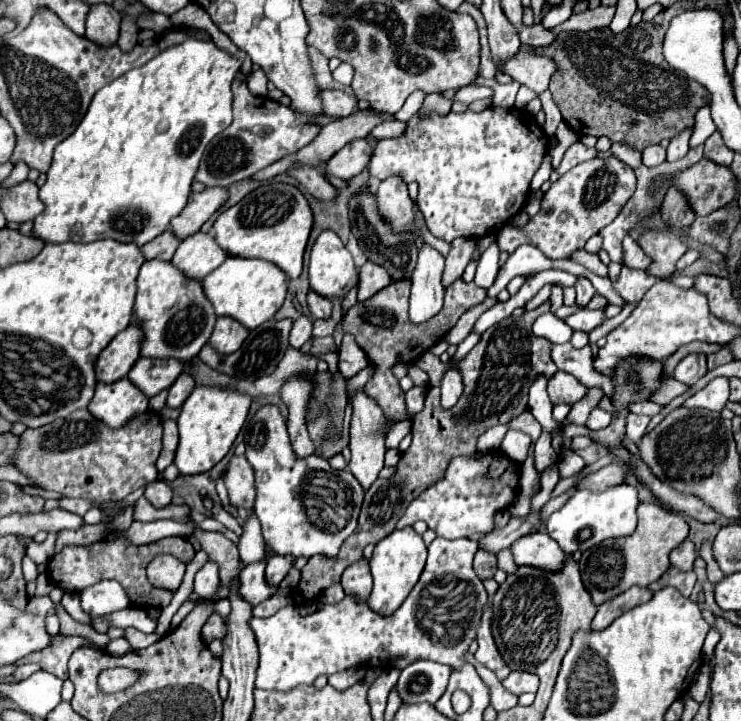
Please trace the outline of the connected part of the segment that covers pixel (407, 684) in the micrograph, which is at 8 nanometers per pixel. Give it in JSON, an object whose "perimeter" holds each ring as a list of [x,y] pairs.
{"perimeter":[[[417,660],[401,672],[397,684],[399,696],[407,704],[415,702],[435,704],[447,688],[449,674],[453,674],[451,666],[437,664],[431,660]]]}

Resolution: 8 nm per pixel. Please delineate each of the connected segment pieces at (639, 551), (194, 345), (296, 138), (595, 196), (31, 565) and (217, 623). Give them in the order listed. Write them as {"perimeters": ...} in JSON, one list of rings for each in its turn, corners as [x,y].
{"perimeters":[[[[641,502],[637,508],[637,516],[639,524],[631,536],[605,540],[599,546],[585,550],[579,560],[581,580],[591,594],[595,606],[601,606],[605,600],[629,590],[631,586],[645,588],[651,582],[659,580],[661,574],[669,568],[669,552],[679,546],[689,534],[689,524],[683,520],[683,516],[669,512],[657,504]]],[[[147,260],[137,276],[137,296],[131,324],[143,330],[141,356],[147,358],[175,358],[179,362],[193,360],[207,344],[215,326],[213,306],[207,302],[201,282],[185,278],[171,262]]],[[[235,80],[233,82],[233,122],[229,128],[217,134],[205,148],[195,180],[203,182],[205,186],[229,188],[235,182],[251,178],[255,172],[277,162],[279,158],[307,146],[319,132],[321,126],[299,124],[295,120],[295,112],[289,106],[283,106],[269,98],[253,96],[245,80]]],[[[617,156],[587,160],[567,174],[563,174],[551,188],[545,192],[541,210],[535,214],[527,226],[515,228],[507,224],[497,234],[497,246],[503,252],[513,252],[519,244],[531,244],[539,248],[549,258],[567,258],[573,250],[583,248],[585,242],[607,226],[627,204],[635,192],[635,172]]],[[[25,556],[25,558],[23,558],[23,576],[25,576],[25,580],[27,580],[27,582],[37,580],[37,576],[39,576],[37,566],[35,566],[35,562],[33,562],[29,556]]],[[[211,614],[208,621],[204,624],[202,628],[202,638],[203,641],[209,645],[215,638],[223,639],[227,631],[223,624],[223,618],[219,614]]]]}

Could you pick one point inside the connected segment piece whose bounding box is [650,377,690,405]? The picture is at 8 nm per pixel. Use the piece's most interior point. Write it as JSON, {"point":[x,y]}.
{"point":[670,389]}

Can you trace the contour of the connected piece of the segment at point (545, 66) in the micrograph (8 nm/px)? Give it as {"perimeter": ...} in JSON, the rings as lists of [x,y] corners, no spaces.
{"perimeter":[[[519,50],[515,58],[511,58],[503,66],[503,72],[531,88],[537,96],[541,96],[549,86],[551,74],[555,72],[555,64],[545,56]]]}

